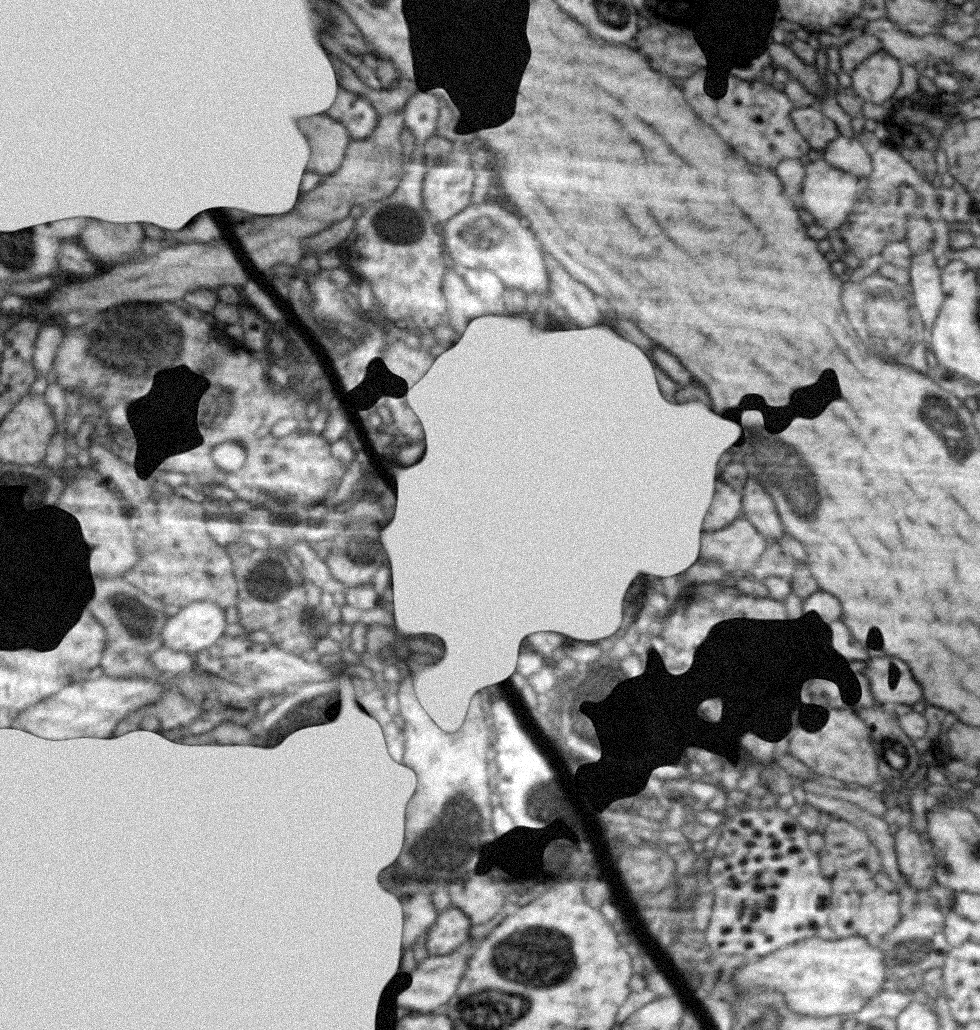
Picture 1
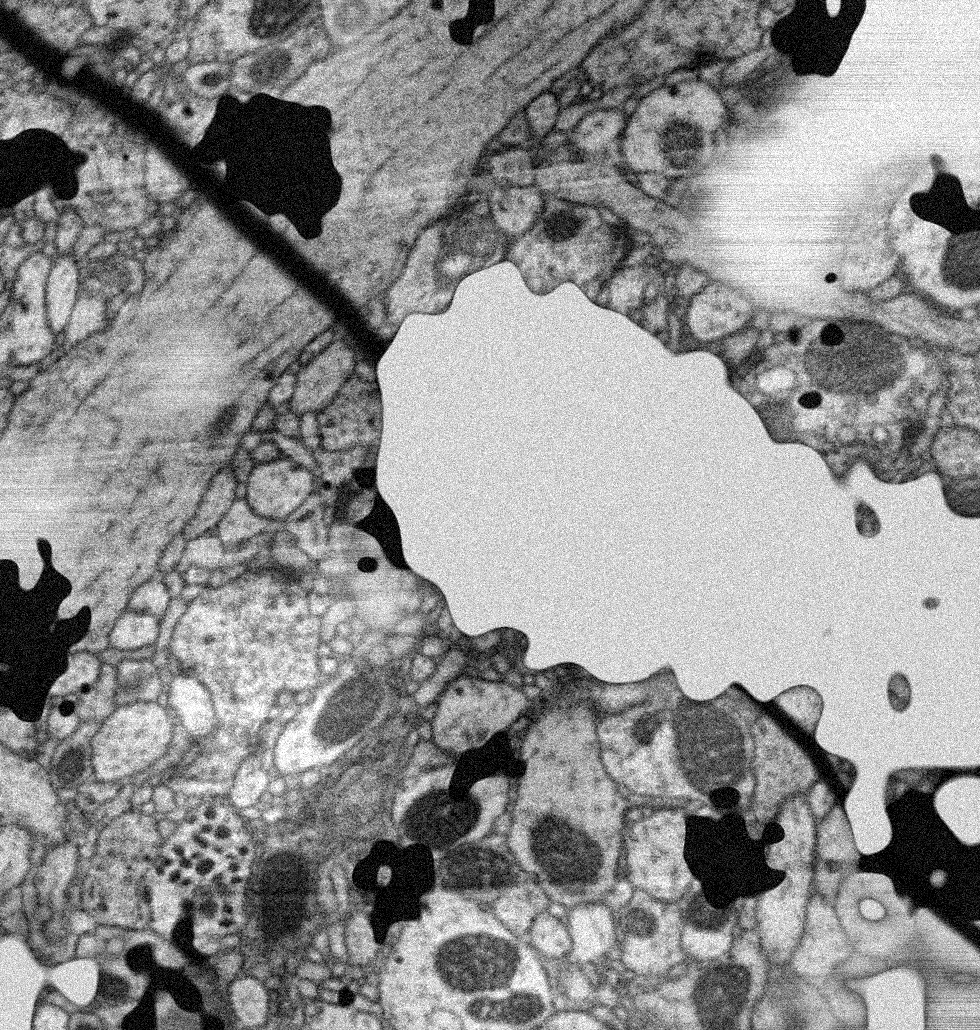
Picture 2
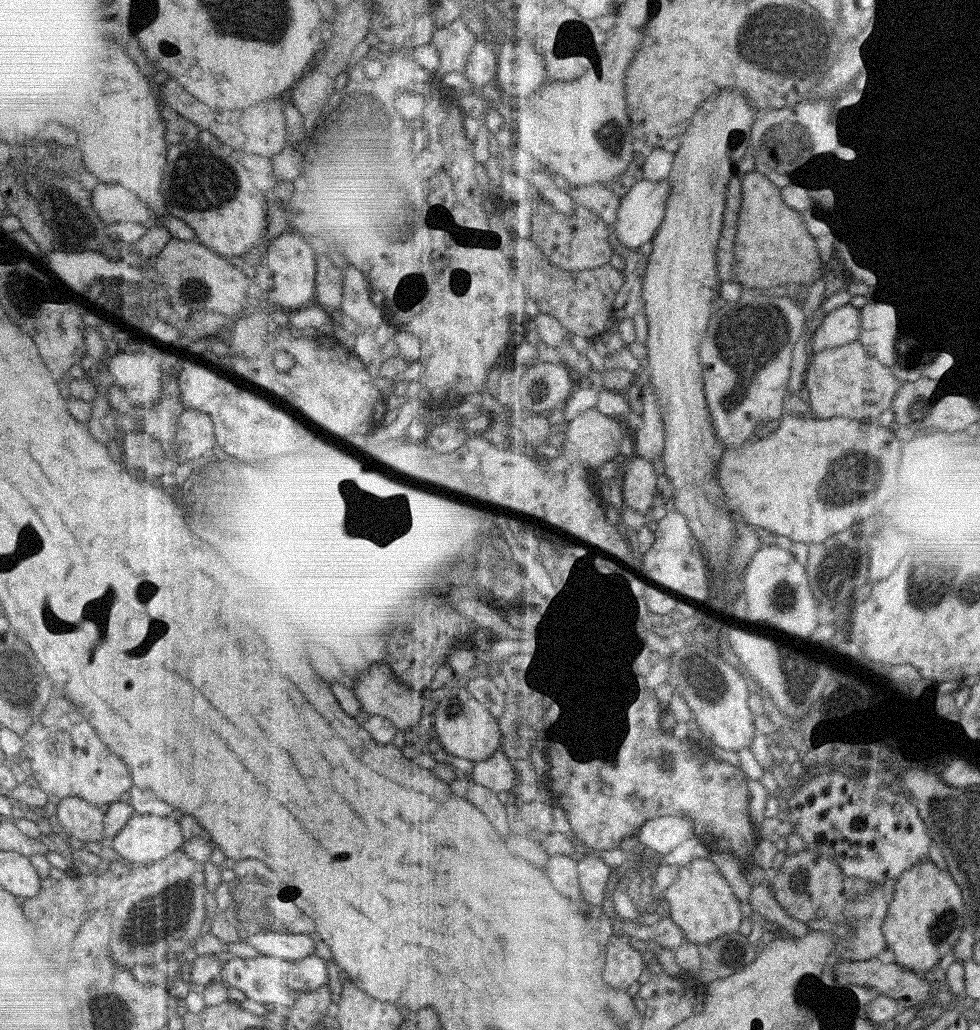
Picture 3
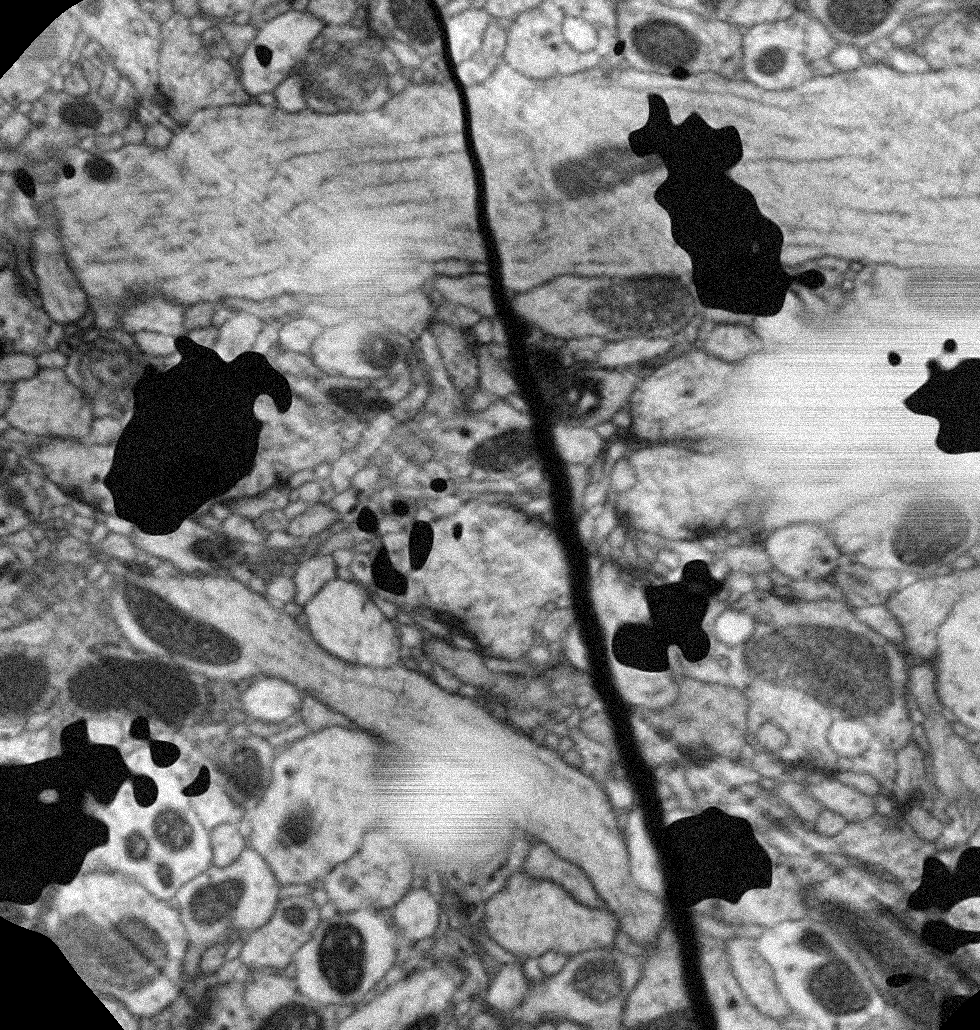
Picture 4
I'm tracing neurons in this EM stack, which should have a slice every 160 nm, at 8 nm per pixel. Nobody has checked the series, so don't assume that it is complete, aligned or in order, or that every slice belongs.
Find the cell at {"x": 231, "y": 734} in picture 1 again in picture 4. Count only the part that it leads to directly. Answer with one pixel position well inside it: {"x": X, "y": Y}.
{"x": 529, "y": 917}

